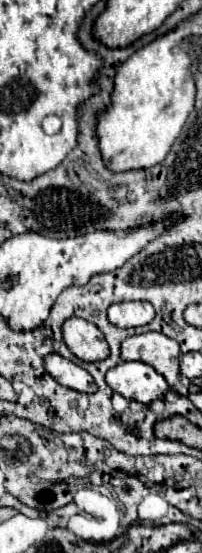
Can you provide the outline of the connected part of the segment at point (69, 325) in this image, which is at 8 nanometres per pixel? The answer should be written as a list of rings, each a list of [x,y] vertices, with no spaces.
[[[70,317],[62,325],[62,335],[68,349],[82,361],[100,361],[110,355],[102,331],[80,317]]]

